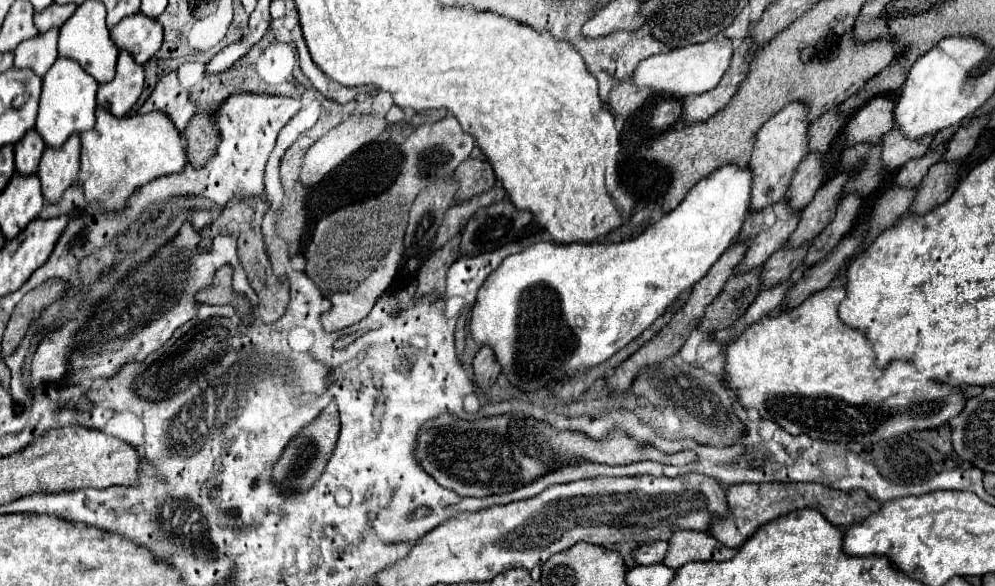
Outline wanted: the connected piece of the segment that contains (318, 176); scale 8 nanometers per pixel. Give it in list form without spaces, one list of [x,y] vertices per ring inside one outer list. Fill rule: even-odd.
[[[352,115],[352,117],[348,117],[342,125],[334,127],[330,133],[326,133],[324,135],[326,139],[318,139],[318,143],[314,143],[308,149],[308,153],[302,157],[302,175],[300,175],[302,183],[306,183],[306,187],[312,187],[318,181],[322,181],[334,167],[338,167],[344,159],[348,159],[352,153],[356,153],[362,145],[372,143],[386,129],[386,125],[388,125],[388,121],[382,121],[374,115]],[[372,131],[374,131],[374,137],[372,137]]]

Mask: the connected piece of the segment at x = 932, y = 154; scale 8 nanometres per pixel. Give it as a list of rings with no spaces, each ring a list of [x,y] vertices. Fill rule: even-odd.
[[[942,147],[928,151],[926,155],[918,157],[918,159],[912,159],[912,161],[906,163],[904,167],[900,167],[900,171],[898,171],[896,177],[894,177],[894,183],[896,183],[898,187],[916,187],[916,185],[922,181],[922,177],[926,175],[926,171],[928,171],[934,163],[940,161],[940,157],[942,157]]]

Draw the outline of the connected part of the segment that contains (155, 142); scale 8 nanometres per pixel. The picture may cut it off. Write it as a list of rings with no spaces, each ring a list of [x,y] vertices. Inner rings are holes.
[[[96,109],[96,125],[92,131],[84,131],[80,135],[82,139],[82,157],[80,157],[80,171],[82,171],[82,187],[88,207],[98,207],[104,215],[122,213],[128,205],[128,199],[146,183],[184,171],[188,165],[186,155],[186,141],[182,141],[182,133],[176,129],[176,125],[168,119],[162,111],[150,111],[146,115],[128,115],[128,117],[114,117],[108,115],[104,109]]]

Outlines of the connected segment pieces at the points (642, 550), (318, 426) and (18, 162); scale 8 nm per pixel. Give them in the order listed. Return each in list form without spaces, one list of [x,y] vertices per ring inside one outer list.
[[[650,543],[650,545],[640,545],[634,559],[640,565],[656,565],[662,563],[668,551],[668,543]]]
[[[330,403],[328,407],[324,407],[320,411],[320,415],[308,425],[304,427],[282,451],[280,459],[274,465],[272,471],[272,483],[284,493],[284,495],[292,495],[292,493],[306,493],[316,479],[322,475],[326,463],[332,457],[332,451],[336,447],[336,439],[340,433],[340,415],[338,415],[338,407],[336,403]]]
[[[32,129],[26,137],[22,137],[16,145],[14,145],[14,165],[16,165],[16,173],[18,175],[34,175],[38,171],[38,163],[40,157],[44,153],[46,145],[42,143],[42,137],[38,137],[38,133]]]

